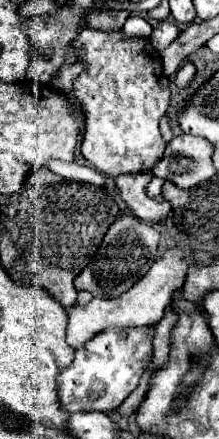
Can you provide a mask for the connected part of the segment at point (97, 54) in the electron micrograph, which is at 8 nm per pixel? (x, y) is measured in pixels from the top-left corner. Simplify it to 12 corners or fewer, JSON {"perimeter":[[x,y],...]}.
{"perimeter":[[85,28],[73,84],[81,154],[107,176],[151,170],[169,104],[159,52]]}

